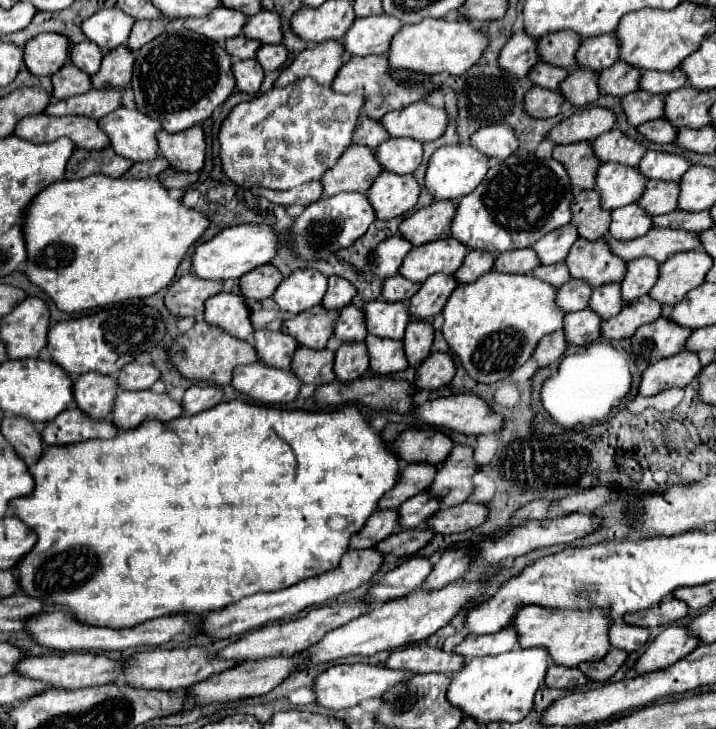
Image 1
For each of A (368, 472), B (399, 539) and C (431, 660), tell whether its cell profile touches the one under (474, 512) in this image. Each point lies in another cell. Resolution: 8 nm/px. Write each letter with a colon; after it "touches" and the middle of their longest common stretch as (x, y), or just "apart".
A: apart
B: touches (430, 528)
C: apart

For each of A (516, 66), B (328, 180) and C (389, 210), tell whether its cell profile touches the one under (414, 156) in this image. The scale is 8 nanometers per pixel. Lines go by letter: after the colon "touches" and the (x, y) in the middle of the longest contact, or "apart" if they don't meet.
A: apart
B: touches (377, 160)
C: touches (397, 173)

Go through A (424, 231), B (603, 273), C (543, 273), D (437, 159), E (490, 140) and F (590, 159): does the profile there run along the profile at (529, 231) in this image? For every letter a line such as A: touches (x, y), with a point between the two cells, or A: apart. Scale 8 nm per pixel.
A: touches (452, 218)
B: apart
C: apart
D: touches (476, 186)
E: touches (507, 157)
F: touches (567, 172)

